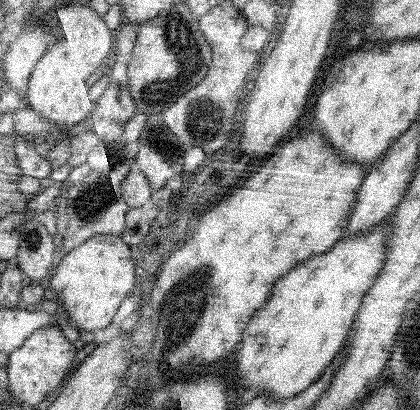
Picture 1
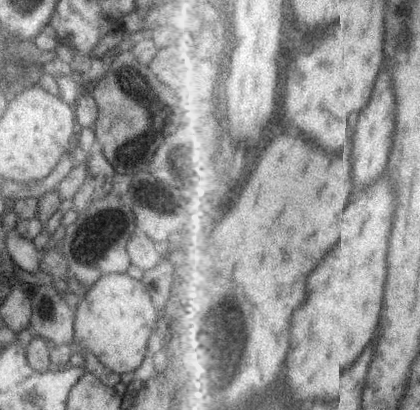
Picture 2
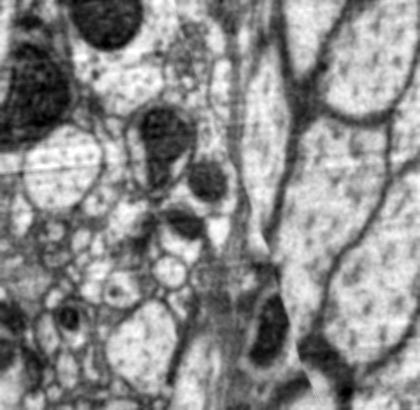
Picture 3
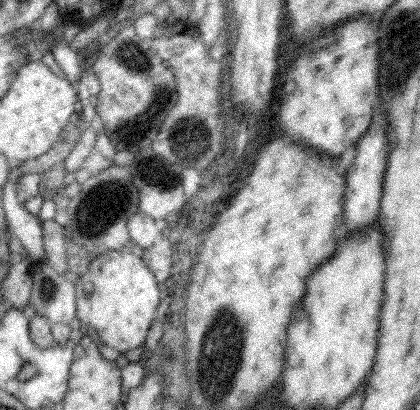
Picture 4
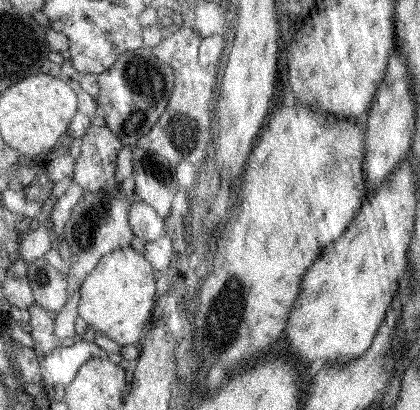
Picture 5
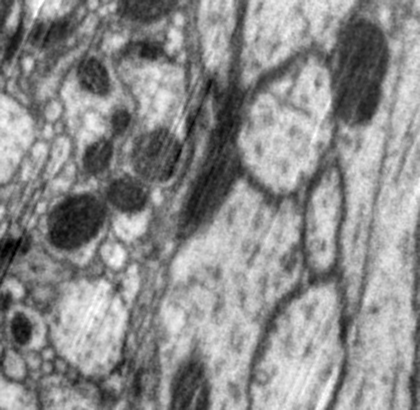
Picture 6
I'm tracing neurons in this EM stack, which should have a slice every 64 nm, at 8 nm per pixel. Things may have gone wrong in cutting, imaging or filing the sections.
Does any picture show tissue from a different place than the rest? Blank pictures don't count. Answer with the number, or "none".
none

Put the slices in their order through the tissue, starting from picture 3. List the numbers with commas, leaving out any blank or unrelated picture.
3, 5, 1, 2, 4, 6

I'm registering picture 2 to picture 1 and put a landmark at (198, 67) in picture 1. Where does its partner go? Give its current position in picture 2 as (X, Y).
(165, 114)

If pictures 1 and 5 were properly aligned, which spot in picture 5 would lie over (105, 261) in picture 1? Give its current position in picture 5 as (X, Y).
(124, 277)

